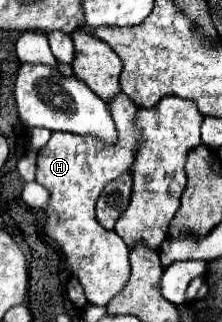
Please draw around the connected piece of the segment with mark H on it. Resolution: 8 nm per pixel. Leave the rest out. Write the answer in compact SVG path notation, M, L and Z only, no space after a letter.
M123 93L109 103L117 127L117 143L105 145L89 135L53 133L49 143L37 155L37 183L49 191L45 209L45 233L61 247L65 267L83 285L91 305L107 305L129 281L129 249L114 230L106 230L95 219L95 203L103 187L131 169L141 131L137 127L139 107Z

